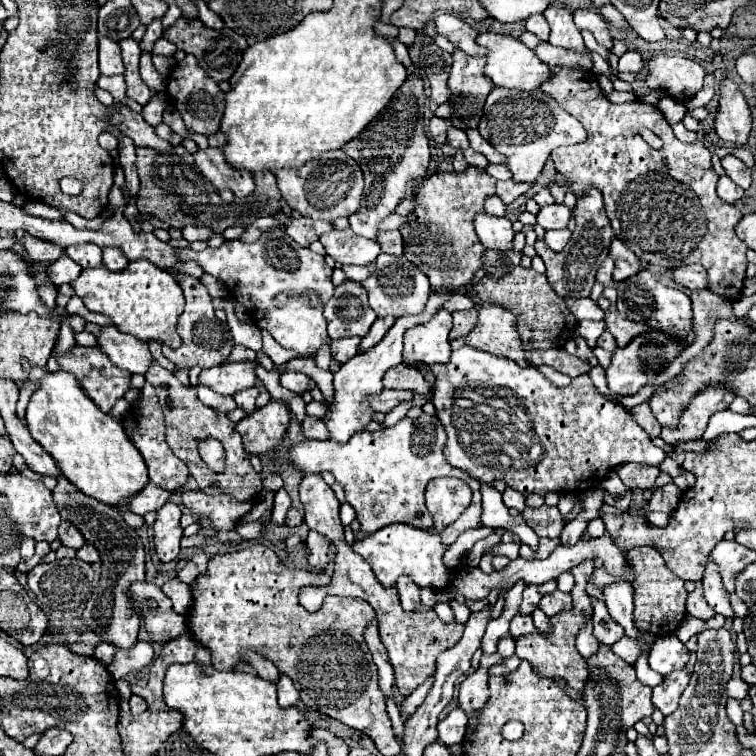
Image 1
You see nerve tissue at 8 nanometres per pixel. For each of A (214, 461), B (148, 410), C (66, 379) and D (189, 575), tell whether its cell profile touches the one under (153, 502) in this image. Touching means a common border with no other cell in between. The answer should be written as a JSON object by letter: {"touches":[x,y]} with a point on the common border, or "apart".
{"A":"apart","B":{"touches":[159,486]},"C":{"touches":[131,495]},"D":"apart"}

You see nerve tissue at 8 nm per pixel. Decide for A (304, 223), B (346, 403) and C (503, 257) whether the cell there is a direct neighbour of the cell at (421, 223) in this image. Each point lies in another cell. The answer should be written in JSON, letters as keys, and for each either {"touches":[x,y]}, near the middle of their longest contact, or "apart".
{"A":"apart","B":{"touches":[442,289]},"C":{"touches":[481,257]}}

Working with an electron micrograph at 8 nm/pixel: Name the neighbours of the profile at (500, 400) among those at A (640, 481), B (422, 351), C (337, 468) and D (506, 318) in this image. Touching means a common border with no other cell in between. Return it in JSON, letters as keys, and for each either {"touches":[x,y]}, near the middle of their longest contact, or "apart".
{"A":{"touches":[636,463]},"B":{"touches":[438,363]},"C":{"touches":[447,459]},"D":{"touches":[492,354]}}

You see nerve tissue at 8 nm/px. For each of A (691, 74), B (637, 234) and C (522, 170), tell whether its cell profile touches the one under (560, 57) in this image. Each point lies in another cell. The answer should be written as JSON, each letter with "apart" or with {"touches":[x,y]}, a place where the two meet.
{"A":"apart","B":{"touches":[570,67]},"C":"apart"}

